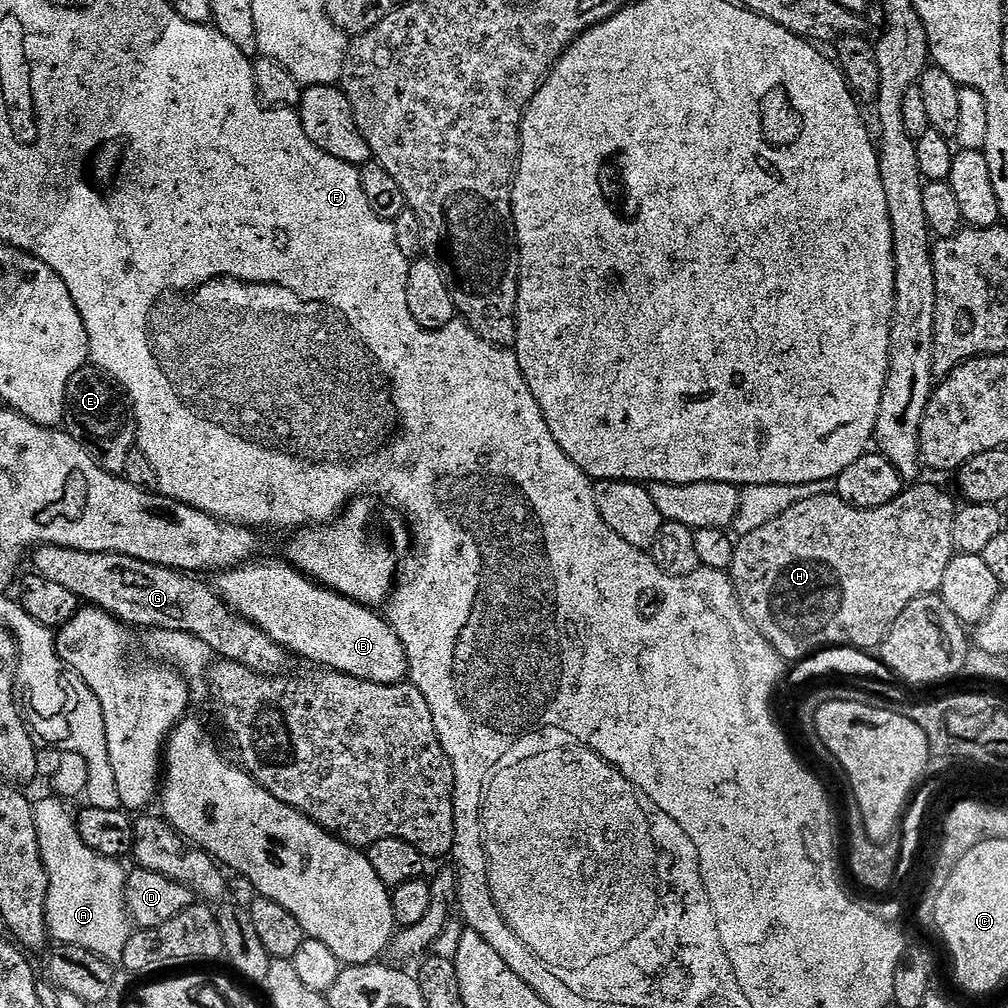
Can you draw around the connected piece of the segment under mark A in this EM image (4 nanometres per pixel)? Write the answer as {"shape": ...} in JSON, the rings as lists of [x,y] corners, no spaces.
{"shape":[[[37,799],[34,804],[40,857],[44,860],[44,869],[48,871],[48,931],[51,939],[61,944],[77,944],[106,961],[119,962],[130,935],[128,911],[124,909],[125,869],[120,869],[121,865],[117,861],[90,850],[76,829],[73,813],[71,816],[59,799],[51,799]]]}

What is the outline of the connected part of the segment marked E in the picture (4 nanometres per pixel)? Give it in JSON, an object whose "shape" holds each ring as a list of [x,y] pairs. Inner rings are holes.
{"shape":[[[95,366],[79,368],[70,378],[66,386],[62,428],[80,443],[90,458],[94,458],[98,467],[113,474],[123,473],[126,458],[138,444],[132,401],[110,373]]]}

